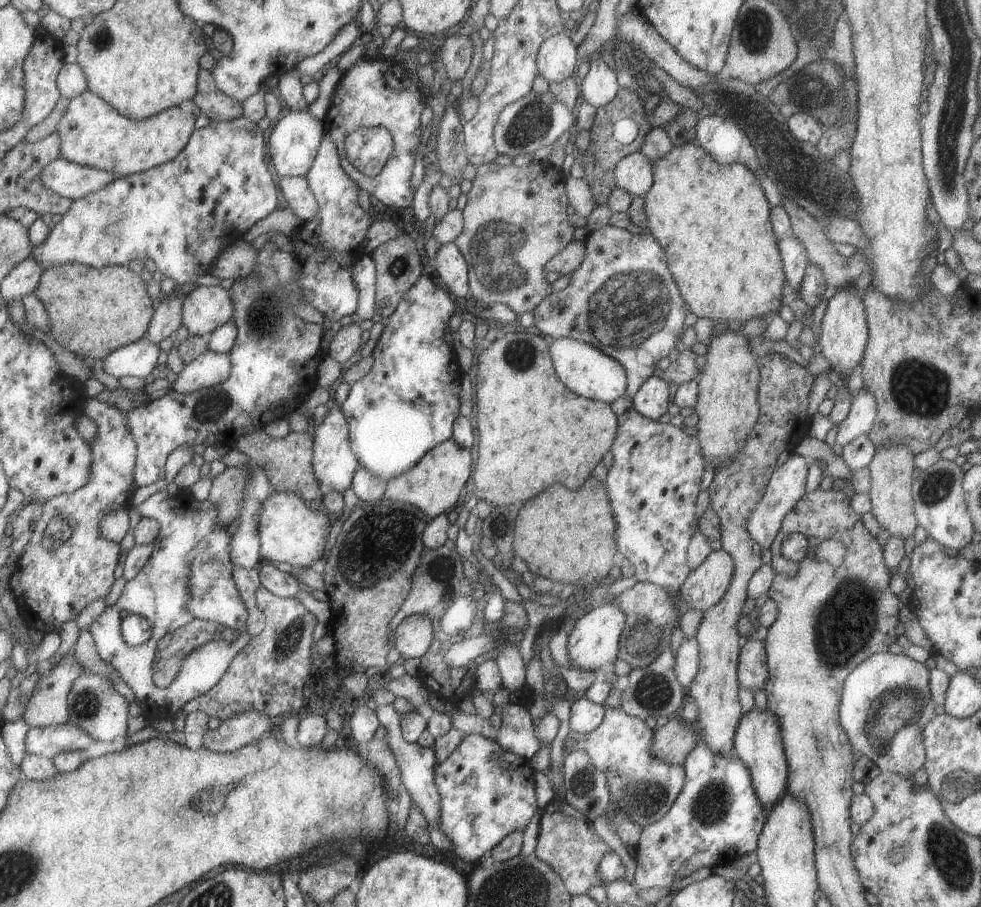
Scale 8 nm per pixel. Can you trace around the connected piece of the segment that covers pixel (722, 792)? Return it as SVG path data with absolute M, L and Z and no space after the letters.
M700 739L684 761L686 782L664 818L643 828L640 842L635 846L637 868L634 886L638 889L668 888L675 879L690 876L698 868L726 871L729 865L744 854L758 850L759 836L766 822L767 807L756 796L748 766L735 754L718 754Z

